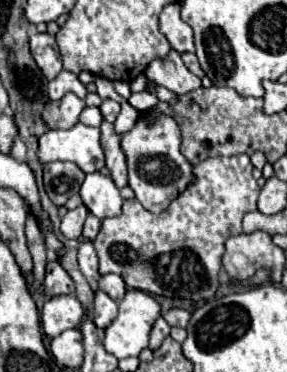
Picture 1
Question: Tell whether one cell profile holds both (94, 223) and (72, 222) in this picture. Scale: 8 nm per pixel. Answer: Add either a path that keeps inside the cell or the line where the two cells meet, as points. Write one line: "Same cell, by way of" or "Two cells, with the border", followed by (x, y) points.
Two cells, with the border (81, 239), (83, 234), (83, 227), (89, 213)

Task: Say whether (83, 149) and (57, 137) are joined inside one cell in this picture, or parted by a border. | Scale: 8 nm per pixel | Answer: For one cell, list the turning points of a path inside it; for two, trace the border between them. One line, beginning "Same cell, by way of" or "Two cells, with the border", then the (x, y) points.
Same cell, by way of (66, 145)

